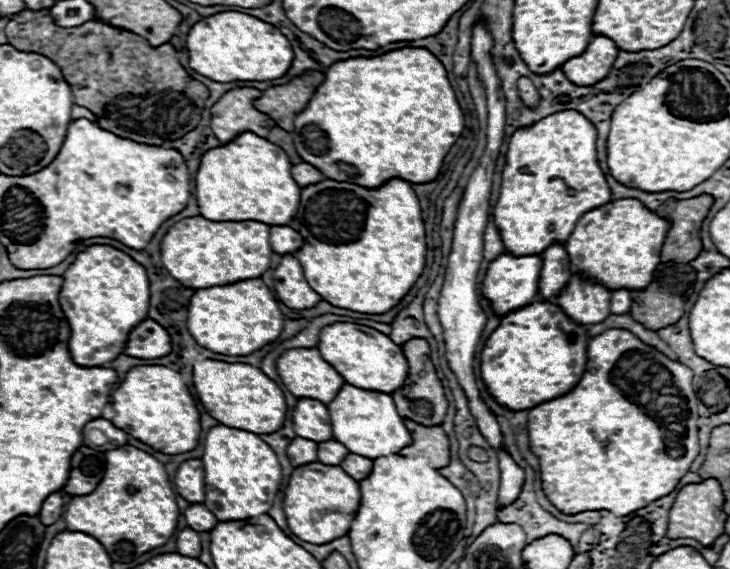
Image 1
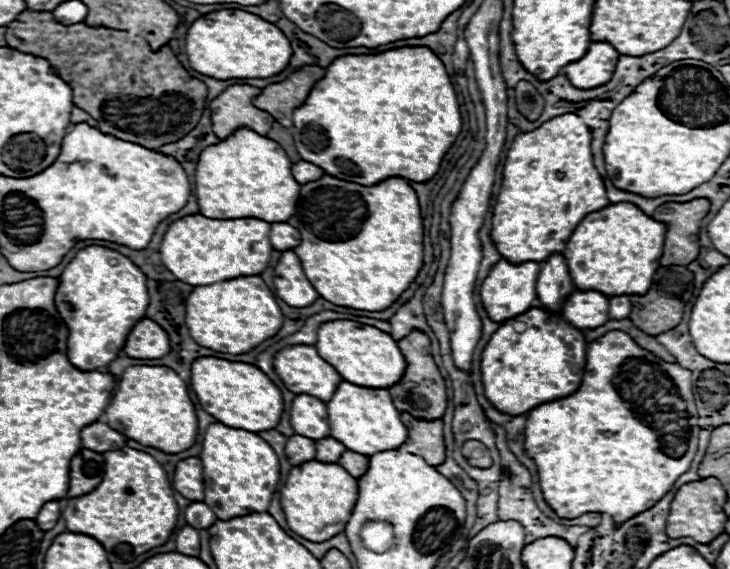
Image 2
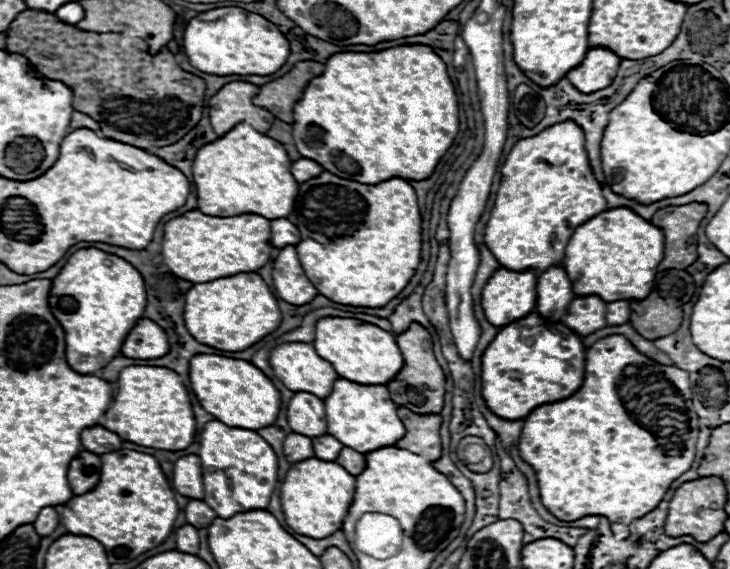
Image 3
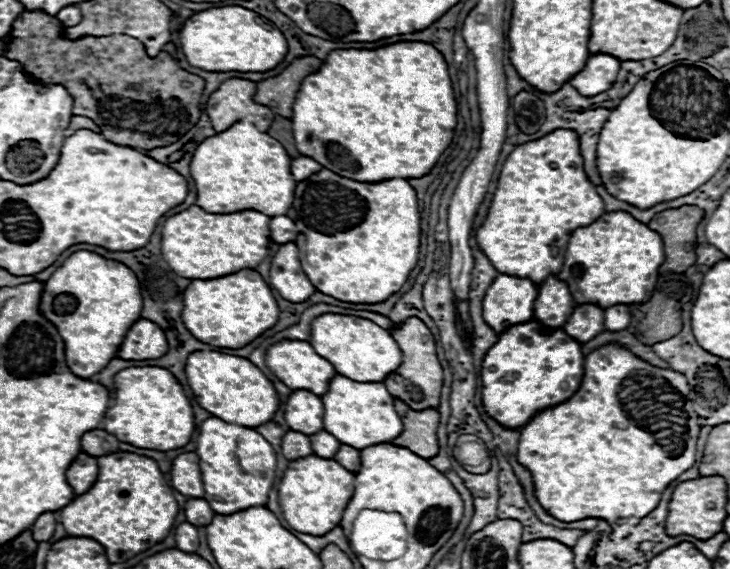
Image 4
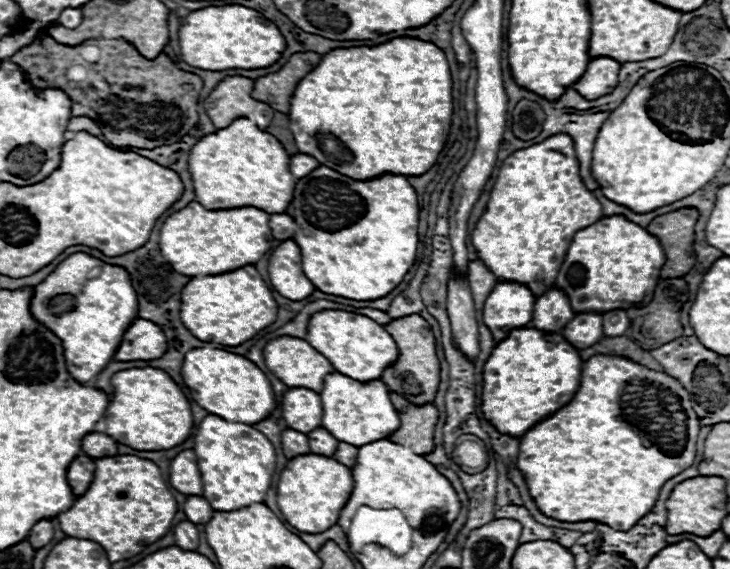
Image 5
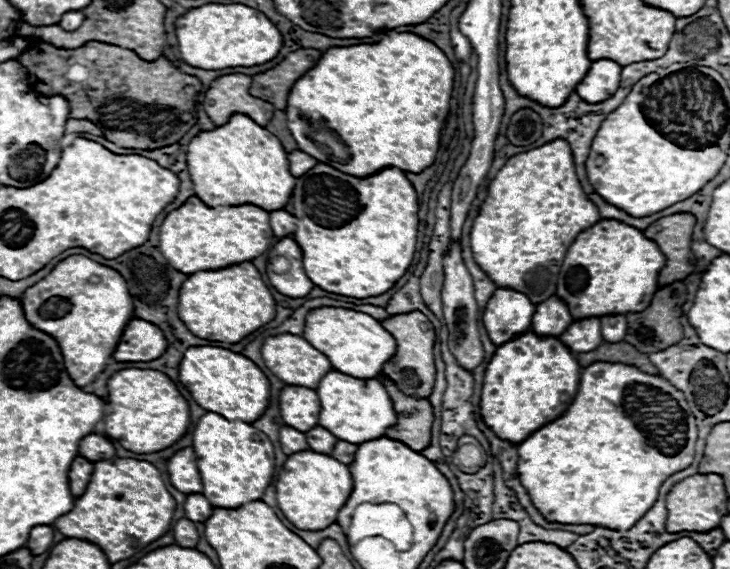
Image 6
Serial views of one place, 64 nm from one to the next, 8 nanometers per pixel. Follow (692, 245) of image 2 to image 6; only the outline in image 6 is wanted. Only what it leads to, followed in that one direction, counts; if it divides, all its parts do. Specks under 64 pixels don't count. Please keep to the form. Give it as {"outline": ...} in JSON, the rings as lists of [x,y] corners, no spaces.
{"outline":[[[680,212],[664,216],[644,230],[644,234],[666,254],[666,266],[658,276],[660,286],[670,284],[672,280],[684,280],[694,270],[696,258],[690,250],[694,224],[696,218],[690,212]]]}

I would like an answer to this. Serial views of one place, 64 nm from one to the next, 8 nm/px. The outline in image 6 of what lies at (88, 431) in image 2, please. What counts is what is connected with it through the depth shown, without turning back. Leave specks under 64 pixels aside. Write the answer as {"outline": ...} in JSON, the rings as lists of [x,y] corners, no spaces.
{"outline":[[[90,434],[84,440],[80,440],[80,456],[96,462],[96,460],[110,460],[116,456],[116,450],[112,442],[106,436]]]}

